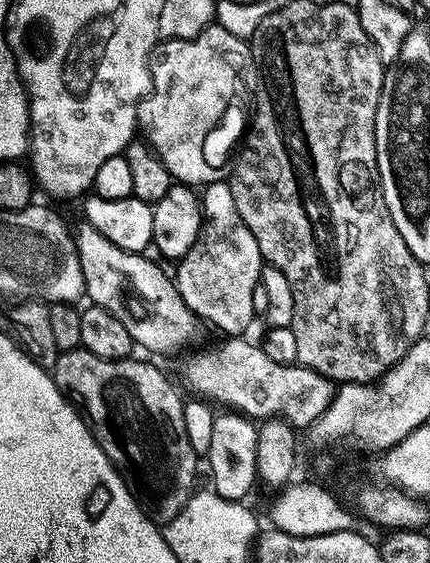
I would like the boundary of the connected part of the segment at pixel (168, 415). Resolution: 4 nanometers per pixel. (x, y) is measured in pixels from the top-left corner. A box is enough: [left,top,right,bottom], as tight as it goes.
[54,349,198,525]

